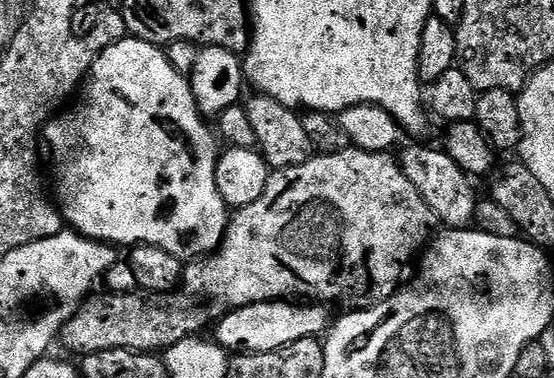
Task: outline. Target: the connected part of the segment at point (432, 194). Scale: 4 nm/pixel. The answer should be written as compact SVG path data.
M413 145L407 148L402 154L399 155L400 167L405 173L405 177L411 181L413 187L417 189L422 199L429 205L432 216L436 220L439 219L451 229L467 229L476 222L476 204L477 196L475 197L475 191L471 188L472 180L468 174L460 168L456 161L453 161L451 156L443 149L433 151L429 147L423 147L421 145Z

